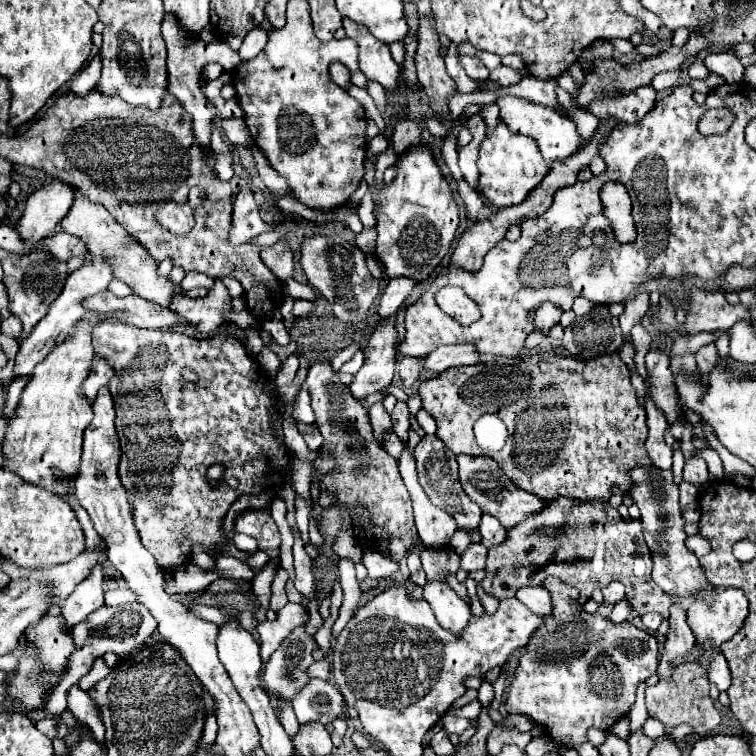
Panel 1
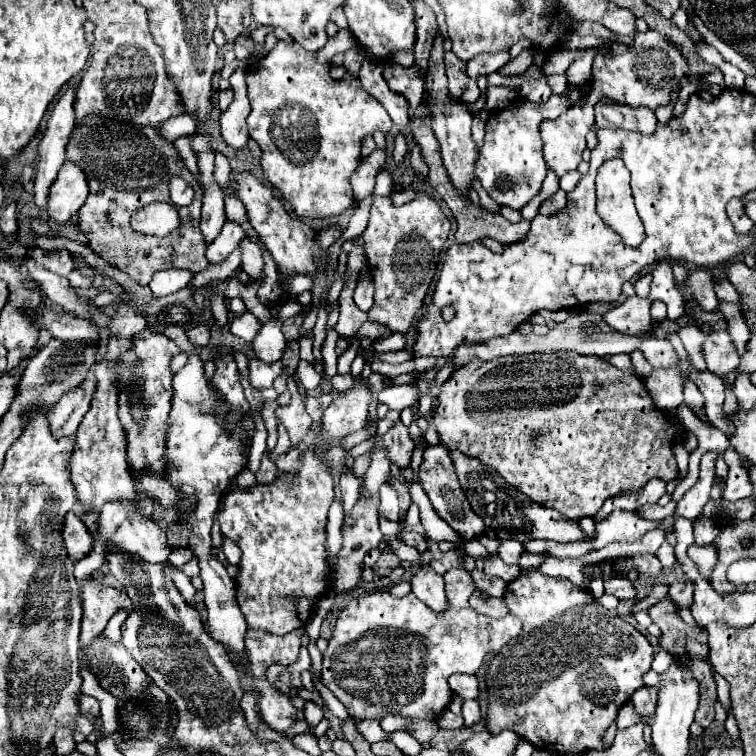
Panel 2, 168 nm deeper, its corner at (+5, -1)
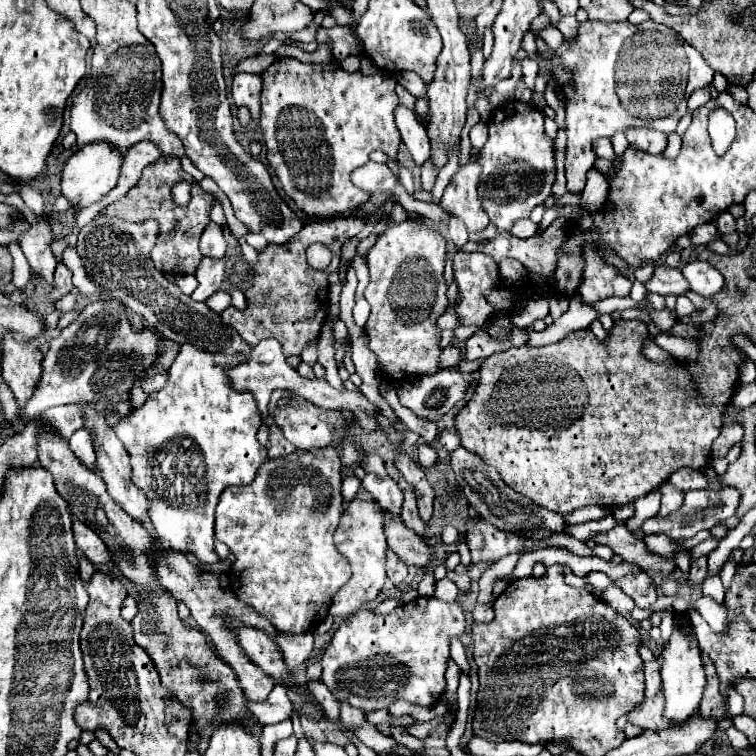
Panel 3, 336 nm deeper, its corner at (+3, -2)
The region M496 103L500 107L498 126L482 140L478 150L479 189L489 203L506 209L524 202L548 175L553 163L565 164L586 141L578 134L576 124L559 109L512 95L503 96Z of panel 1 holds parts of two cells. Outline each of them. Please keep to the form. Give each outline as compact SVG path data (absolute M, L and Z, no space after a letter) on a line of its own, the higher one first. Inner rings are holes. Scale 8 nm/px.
M512 95L503 96L496 100L496 103L500 107L499 119L510 128L511 132L534 138L538 142L539 152L542 153L543 159L547 160L547 163L565 164L574 156L574 153L582 149L582 145L586 142L578 134L576 124L570 118L563 116L559 109L529 102L529 100Z
M501 119L497 122L494 132L482 140L478 150L479 189L489 203L498 209L506 209L524 202L530 192L548 175L552 164L543 159L534 138L511 132Z

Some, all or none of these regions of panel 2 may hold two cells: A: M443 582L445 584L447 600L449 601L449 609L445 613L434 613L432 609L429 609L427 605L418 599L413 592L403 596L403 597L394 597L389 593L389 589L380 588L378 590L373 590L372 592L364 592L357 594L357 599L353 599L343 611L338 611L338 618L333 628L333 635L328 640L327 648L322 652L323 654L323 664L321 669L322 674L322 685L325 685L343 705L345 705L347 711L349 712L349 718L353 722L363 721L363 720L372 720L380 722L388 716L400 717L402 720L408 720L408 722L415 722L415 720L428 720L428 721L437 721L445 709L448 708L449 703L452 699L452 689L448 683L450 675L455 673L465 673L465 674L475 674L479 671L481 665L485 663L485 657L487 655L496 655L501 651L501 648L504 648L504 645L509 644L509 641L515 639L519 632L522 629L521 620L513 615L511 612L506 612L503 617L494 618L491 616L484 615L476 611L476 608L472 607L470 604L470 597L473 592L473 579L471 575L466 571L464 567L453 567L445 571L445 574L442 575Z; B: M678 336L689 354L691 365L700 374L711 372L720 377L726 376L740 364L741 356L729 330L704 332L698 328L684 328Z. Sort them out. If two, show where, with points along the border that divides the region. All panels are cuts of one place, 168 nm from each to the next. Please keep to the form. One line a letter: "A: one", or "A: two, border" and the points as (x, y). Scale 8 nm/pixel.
A: one
B: two, border (708, 332), (708, 336), (701, 345), (702, 355), (708, 371)

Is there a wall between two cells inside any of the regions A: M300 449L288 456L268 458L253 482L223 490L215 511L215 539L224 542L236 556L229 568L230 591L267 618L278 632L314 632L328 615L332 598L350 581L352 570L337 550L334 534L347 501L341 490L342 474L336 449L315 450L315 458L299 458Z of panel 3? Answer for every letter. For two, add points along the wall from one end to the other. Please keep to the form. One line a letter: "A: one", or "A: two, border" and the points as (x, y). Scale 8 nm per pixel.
A: one

